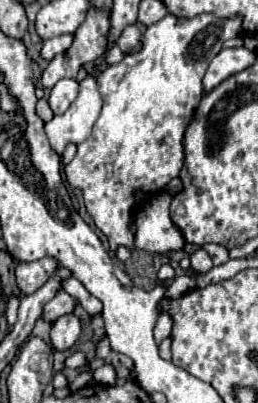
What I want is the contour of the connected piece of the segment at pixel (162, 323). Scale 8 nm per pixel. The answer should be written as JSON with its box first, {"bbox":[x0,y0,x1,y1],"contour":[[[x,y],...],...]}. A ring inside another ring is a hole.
{"bbox":[155,311,171,345],"contour":[[[163,311],[163,313],[159,313],[161,317],[157,319],[157,325],[155,325],[155,341],[157,341],[157,345],[165,339],[165,337],[169,337],[169,333],[171,333],[171,317]]]}

